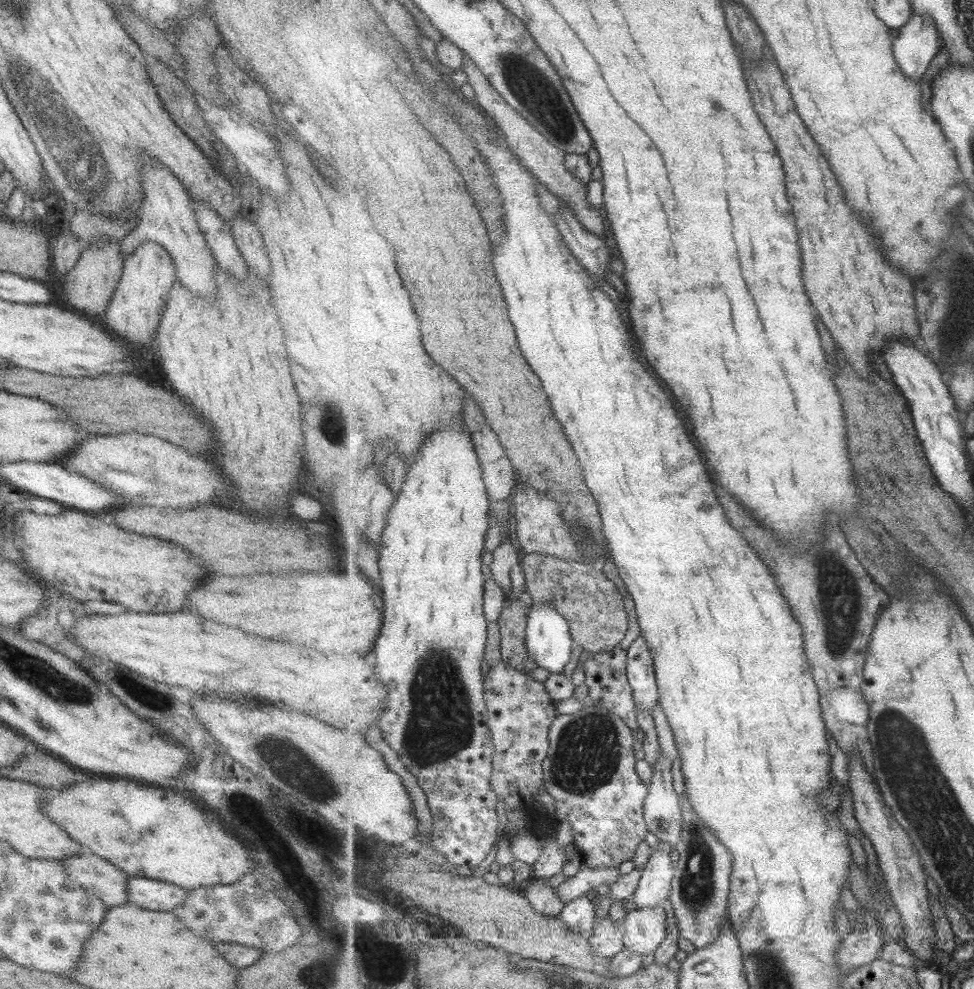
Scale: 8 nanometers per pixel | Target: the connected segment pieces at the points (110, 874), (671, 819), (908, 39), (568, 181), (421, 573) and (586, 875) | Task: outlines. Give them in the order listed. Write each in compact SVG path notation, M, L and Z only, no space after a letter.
M89 852L60 861L65 874L81 888L91 891L105 906L127 903L126 878L123 870Z
M661 755L653 766L650 793L644 804L644 817L649 831L662 842L677 849L683 834L681 796L673 788L671 763Z
M913 15L901 34L894 38L894 54L903 72L921 82L942 48L942 34L932 18Z
M465 56L463 71L466 73L468 84L474 89L474 103L477 103L490 116L499 132L503 135L508 148L515 152L521 163L527 167L531 173L544 185L547 189L561 201L567 202L577 215L577 218L582 222L582 225L589 232L603 237L605 230L605 220L601 216L601 212L593 208L587 200L588 187L572 174L571 170L564 165L567 153L560 150L555 143L549 142L539 130L537 130L518 110L515 110L502 94L497 92L497 89L488 79L488 75L483 74L483 71L471 60Z
M452 424L440 428L433 436L425 441L425 448L419 454L413 468L408 470L405 486L402 493L397 497L395 504L389 512L388 523L383 531L382 543L377 552L374 553L374 560L370 566L373 569L378 585L382 591L385 604L385 622L381 629L381 636L377 640L377 674L381 674L381 682L385 682L389 690L389 698L385 700L385 710L381 710L381 730L385 734L385 742L399 752L399 756L407 770L416 778L418 785L426 794L428 808L432 813L432 831L428 834L431 847L440 853L451 864L461 866L470 870L477 870L481 862L487 860L489 852L495 848L495 842L499 840L499 814L497 814L498 794L492 786L494 756L496 746L493 743L492 728L488 727L488 703L486 698L486 686L484 684L486 666L486 645L488 642L488 619L483 614L483 594L485 594L486 567L481 560L481 554L485 550L486 536L490 529L490 494L483 478L483 469L475 450L475 444L471 440L471 434L465 432L465 428L459 428L458 424Z
M582 862L581 869L572 877L567 878L557 888L565 904L573 902L576 898L590 896L601 884L613 884L619 880L618 866L607 868L591 868Z

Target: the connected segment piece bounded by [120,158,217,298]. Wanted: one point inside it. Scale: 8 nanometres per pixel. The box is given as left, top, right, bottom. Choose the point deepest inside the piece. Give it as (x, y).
(166, 216)

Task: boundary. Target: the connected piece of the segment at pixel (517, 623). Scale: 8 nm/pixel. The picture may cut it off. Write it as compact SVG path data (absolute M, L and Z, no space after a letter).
M519 600L507 601L497 621L501 631L502 660L520 671L538 666L527 645L529 609Z

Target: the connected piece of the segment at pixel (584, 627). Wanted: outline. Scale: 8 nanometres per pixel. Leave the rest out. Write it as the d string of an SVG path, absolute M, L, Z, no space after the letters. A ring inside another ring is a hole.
M539 553L525 554L521 565L526 576L527 592L533 603L552 604L569 621L572 639L585 652L613 650L625 638L629 618L623 596L598 566Z

